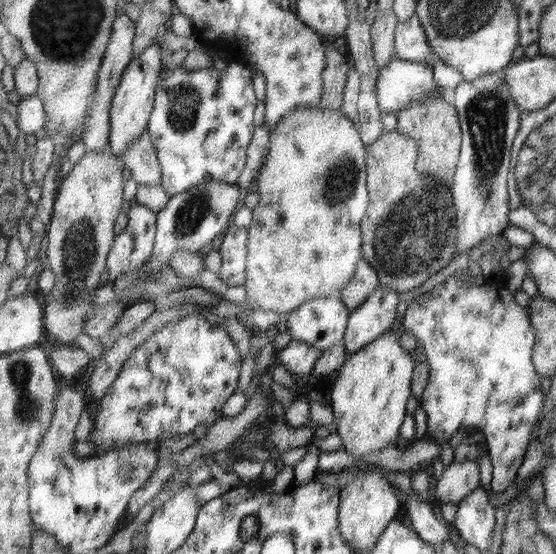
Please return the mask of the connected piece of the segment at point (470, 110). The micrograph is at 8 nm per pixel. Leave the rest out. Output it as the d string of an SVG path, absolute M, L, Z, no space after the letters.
M504 70L482 76L473 82L463 81L455 90L443 94L453 103L462 121L462 153L458 162L452 194L458 226L459 255L481 244L494 234L502 234L510 222L510 178L513 170L513 148L522 112L504 80Z

